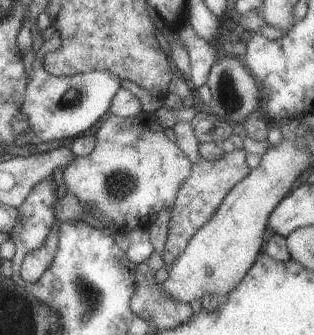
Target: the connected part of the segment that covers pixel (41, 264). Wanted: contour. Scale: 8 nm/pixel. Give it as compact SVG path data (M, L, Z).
M53 224L43 244L39 248L29 250L20 265L20 276L24 282L35 283L41 277L41 274L51 266L58 247L59 228Z

